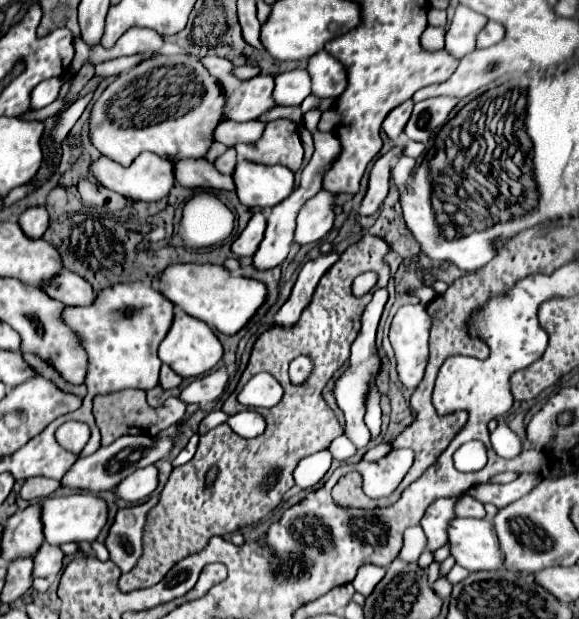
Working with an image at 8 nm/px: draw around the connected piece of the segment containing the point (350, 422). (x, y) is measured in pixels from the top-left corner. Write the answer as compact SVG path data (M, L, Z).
M381 288L373 294L373 300L369 302L369 306L365 308L363 312L363 318L361 318L361 332L357 336L357 340L353 342L351 346L351 358L349 358L349 368L347 372L337 380L335 384L335 398L337 398L337 404L339 408L343 410L345 414L345 420L347 420L347 438L351 442L355 442L357 448L363 448L371 434L363 422L363 414L365 414L365 394L369 390L369 382L375 380L375 374L379 372L379 356L375 352L375 332L377 332L377 324L379 324L379 318L381 318L381 312L383 312L383 306L387 302L387 290Z

